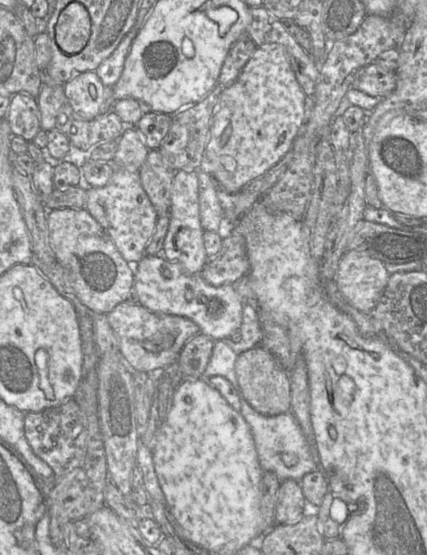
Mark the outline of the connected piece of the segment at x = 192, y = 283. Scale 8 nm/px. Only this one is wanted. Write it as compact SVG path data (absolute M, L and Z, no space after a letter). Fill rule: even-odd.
M144 255L133 267L132 298L143 307L159 314L191 319L199 327L200 333L214 341L227 339L239 331L245 303L236 291L235 284L212 286L199 274L185 274L180 264L166 260L162 255Z

